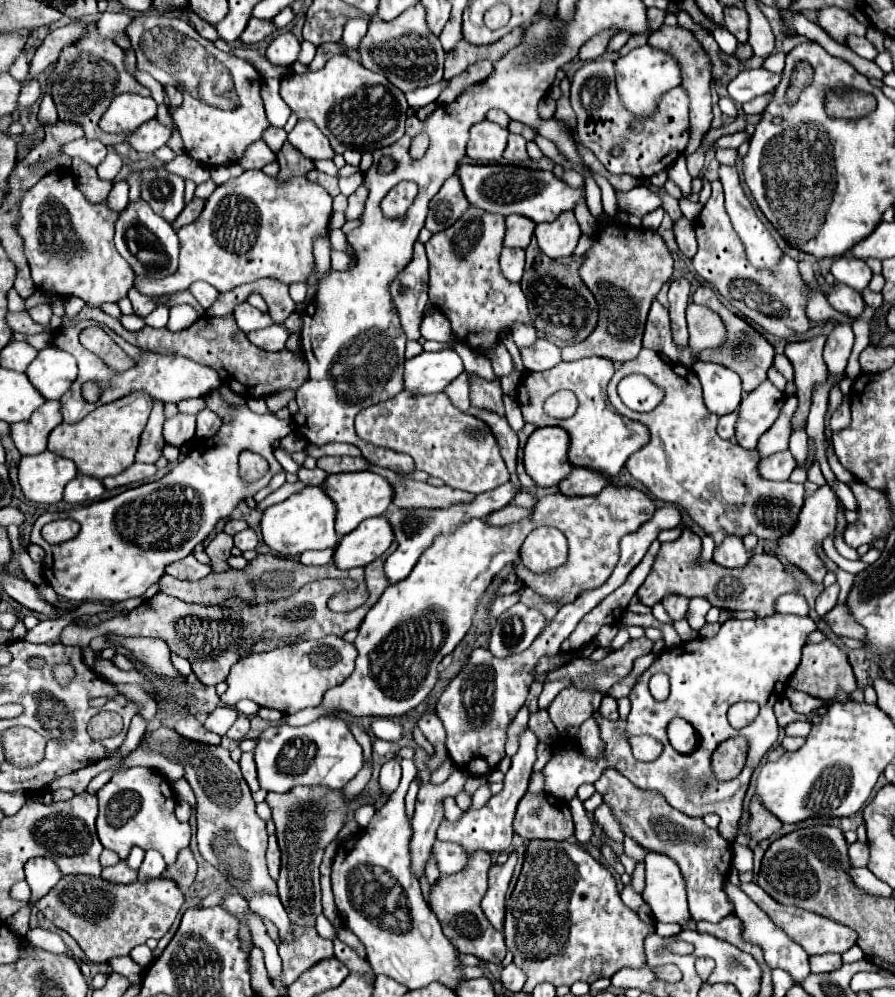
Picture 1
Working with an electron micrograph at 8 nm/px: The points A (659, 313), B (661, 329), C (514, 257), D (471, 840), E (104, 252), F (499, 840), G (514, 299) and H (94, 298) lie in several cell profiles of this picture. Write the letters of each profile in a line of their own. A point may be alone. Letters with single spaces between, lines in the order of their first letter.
A B
C
D F
E H
G

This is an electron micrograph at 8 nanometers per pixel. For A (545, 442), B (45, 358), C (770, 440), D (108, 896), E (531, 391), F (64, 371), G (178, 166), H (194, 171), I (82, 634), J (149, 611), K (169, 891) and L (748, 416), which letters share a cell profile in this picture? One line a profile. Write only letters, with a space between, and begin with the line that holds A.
A
B F
C
D K
E
G H
I J
L

